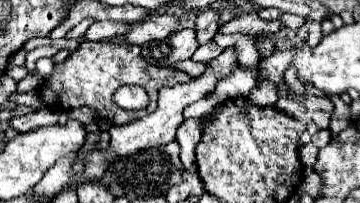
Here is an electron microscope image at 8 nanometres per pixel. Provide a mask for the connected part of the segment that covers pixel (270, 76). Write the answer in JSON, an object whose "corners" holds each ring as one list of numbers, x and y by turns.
{"corners":[[294,46,290,50,284,50,284,52,274,52,272,56,262,58,260,64,258,64,258,82,260,80,274,82,278,86,278,96,280,98,288,96,286,86,284,86,284,72,290,66,292,56,296,54,296,50,298,50,298,46]]}

